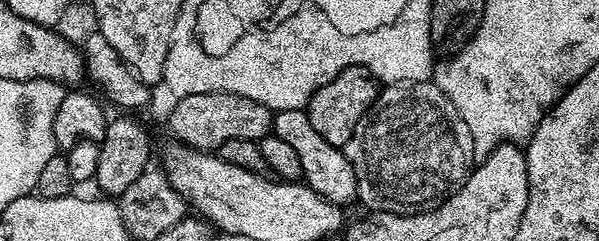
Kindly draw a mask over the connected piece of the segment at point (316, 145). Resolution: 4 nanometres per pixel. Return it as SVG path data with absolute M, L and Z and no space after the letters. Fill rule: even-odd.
M285 109L274 112L273 133L297 153L297 161L301 161L303 170L302 182L321 193L321 197L330 203L348 205L347 203L356 202L357 177L353 173L353 165L349 165L346 154L340 148L329 145L329 141L325 141L325 137L313 129L306 110Z

